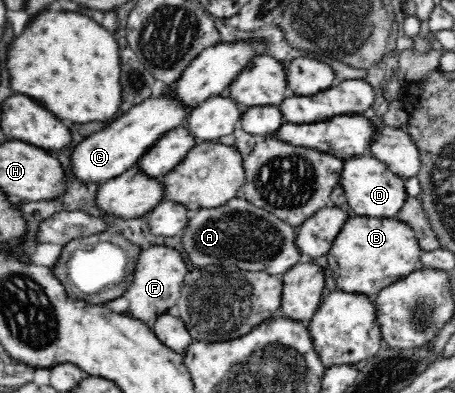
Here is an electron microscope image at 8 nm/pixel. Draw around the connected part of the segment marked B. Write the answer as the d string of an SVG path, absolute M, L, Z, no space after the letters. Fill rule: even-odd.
M351 213L347 215L326 257L333 279L341 291L373 298L385 286L418 269L422 252L409 224L396 218L357 217Z

